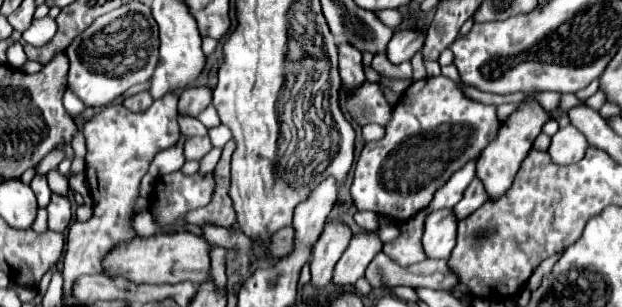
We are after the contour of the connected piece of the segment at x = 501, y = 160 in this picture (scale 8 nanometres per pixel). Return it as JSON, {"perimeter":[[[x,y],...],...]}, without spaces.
{"perimeter":[[[532,100],[522,102],[518,110],[502,124],[502,132],[498,138],[482,152],[482,156],[476,162],[476,178],[482,180],[482,186],[486,188],[488,200],[498,200],[498,196],[504,196],[510,190],[510,184],[522,164],[522,160],[528,156],[534,138],[540,134],[542,124],[548,120],[548,114]]]}

